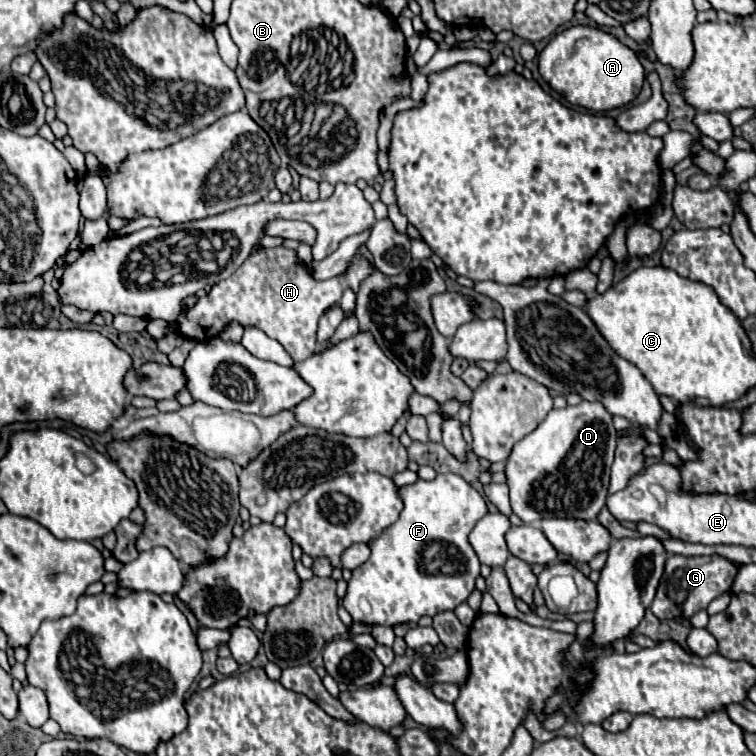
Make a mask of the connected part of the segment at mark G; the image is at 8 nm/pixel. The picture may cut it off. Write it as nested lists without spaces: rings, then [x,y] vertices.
[[[670,555],[666,561],[666,569],[664,569],[660,587],[650,605],[650,611],[658,619],[680,619],[680,617],[690,619],[696,611],[706,609],[712,599],[716,599],[718,595],[728,591],[736,573],[738,571],[732,565],[732,561],[728,561],[726,557],[720,557],[720,555],[710,555],[710,557]]]

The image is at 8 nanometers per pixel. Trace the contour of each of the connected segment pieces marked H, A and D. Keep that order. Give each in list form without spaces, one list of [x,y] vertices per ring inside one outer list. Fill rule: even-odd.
[[[274,247],[262,249],[248,257],[244,265],[240,265],[228,279],[216,283],[208,295],[200,297],[192,309],[186,309],[178,317],[178,329],[184,337],[206,341],[216,337],[224,325],[238,321],[244,327],[258,327],[272,339],[276,339],[294,361],[302,361],[302,357],[310,357],[314,353],[314,339],[318,329],[320,315],[340,301],[342,291],[352,287],[358,291],[362,277],[370,273],[368,261],[362,257],[354,257],[350,269],[342,277],[334,277],[328,281],[316,281],[304,267],[296,263],[296,251]]]
[[[568,27],[556,33],[538,55],[538,69],[540,69],[542,79],[554,91],[564,95],[568,103],[590,109],[590,111],[612,111],[612,109],[628,105],[640,93],[644,77],[646,77],[636,53],[624,43],[620,43],[614,35],[604,33],[598,27]]]
[[[582,401],[574,407],[552,409],[546,419],[524,439],[520,439],[512,453],[506,459],[506,485],[510,489],[512,511],[528,525],[540,523],[548,517],[574,517],[574,519],[596,519],[604,507],[608,485],[610,485],[610,467],[614,461],[614,425],[612,415],[606,413],[604,405]]]

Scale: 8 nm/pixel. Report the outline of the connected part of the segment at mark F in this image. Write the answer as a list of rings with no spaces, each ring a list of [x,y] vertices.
[[[438,473],[436,479],[418,479],[412,485],[400,487],[398,493],[404,503],[398,521],[368,543],[370,559],[356,567],[348,581],[342,605],[352,615],[354,623],[394,627],[398,623],[418,621],[424,615],[434,617],[442,611],[452,611],[456,605],[468,599],[468,595],[474,591],[474,581],[480,575],[480,561],[474,549],[470,549],[468,533],[488,513],[488,509],[484,497],[474,487],[460,475]]]

